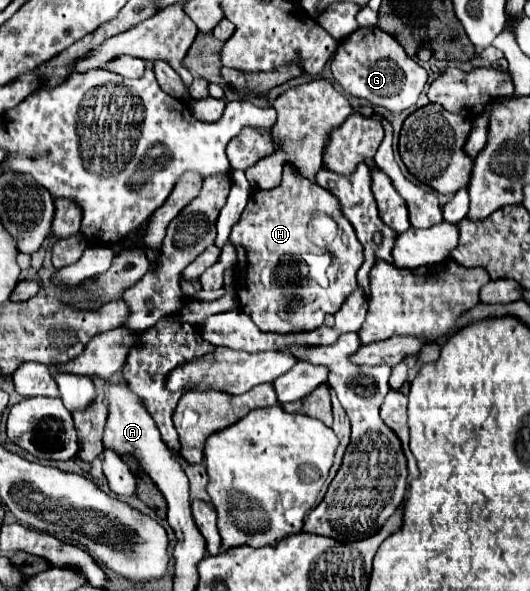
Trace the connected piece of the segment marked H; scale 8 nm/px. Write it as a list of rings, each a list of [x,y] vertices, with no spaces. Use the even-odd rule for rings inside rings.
[[[292,163],[284,165],[282,181],[274,189],[252,189],[246,209],[230,231],[230,243],[238,253],[234,265],[234,289],[240,309],[260,331],[272,333],[312,331],[320,327],[324,315],[336,313],[344,299],[356,289],[356,271],[364,261],[364,251],[356,239],[356,231],[342,215],[338,197],[302,177]],[[318,213],[326,213],[338,223],[336,243],[326,251],[330,263],[324,267],[324,281],[316,281],[310,275],[310,265],[306,261],[310,253],[316,253],[316,245],[306,237],[306,229],[310,219]]]

